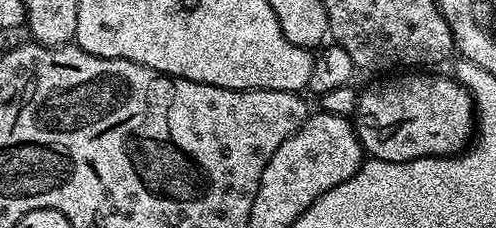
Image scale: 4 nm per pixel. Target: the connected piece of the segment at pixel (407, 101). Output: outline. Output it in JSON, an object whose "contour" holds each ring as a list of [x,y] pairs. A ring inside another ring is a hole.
{"contour":[[[406,71],[395,81],[378,79],[375,85],[358,94],[352,124],[363,150],[375,161],[411,161],[421,157],[448,157],[461,153],[471,144],[476,133],[474,98],[453,76],[441,77],[438,71]]]}

